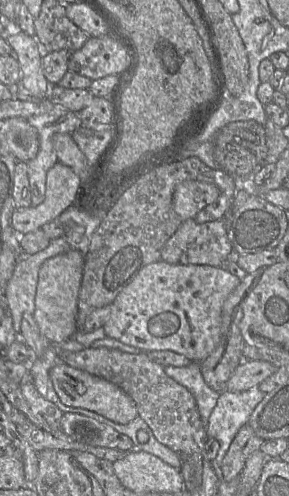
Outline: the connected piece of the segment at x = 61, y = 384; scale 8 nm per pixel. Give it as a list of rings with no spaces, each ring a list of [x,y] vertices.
[[[64,362],[54,365],[49,371],[49,377],[59,399],[67,406],[94,411],[118,424],[128,424],[138,416],[133,399],[120,387],[102,377],[71,367]]]

